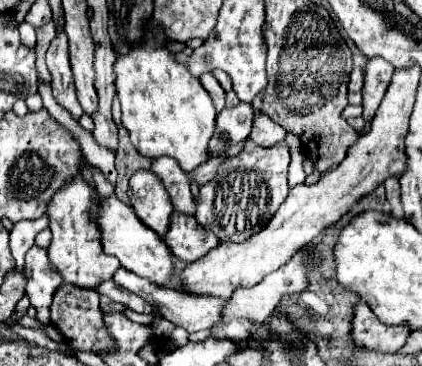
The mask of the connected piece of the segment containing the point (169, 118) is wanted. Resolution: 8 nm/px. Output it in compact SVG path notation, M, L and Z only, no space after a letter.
M147 24L147 34L143 34L143 42L139 42L139 46L135 46L135 50L129 50L127 54L119 54L119 58L115 60L115 88L123 110L121 122L129 130L133 146L141 154L149 158L171 156L179 160L179 166L185 172L195 170L201 162L209 158L207 144L215 130L215 108L211 96L203 90L201 82L191 76L187 66L175 60L175 54L167 48L167 38L163 38L163 30L159 30L159 26Z

